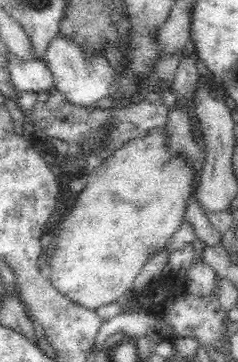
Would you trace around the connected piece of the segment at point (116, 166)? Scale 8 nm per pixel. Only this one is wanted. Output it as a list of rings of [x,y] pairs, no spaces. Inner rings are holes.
[[[159,127],[159,129],[153,129],[149,135],[145,135],[142,138],[131,139],[129,143],[125,143],[123,147],[119,148],[119,151],[114,151],[109,156],[92,167],[92,170],[85,174],[86,185],[78,193],[75,199],[75,205],[69,215],[65,219],[61,219],[59,223],[59,233],[57,238],[54,238],[55,253],[49,257],[51,263],[47,270],[49,280],[52,282],[53,287],[59,291],[61,295],[68,297],[72,302],[77,305],[86,307],[87,309],[97,310],[101,305],[107,305],[113,301],[119,301],[122,299],[123,293],[132,289],[132,283],[135,281],[137,275],[139,275],[143,265],[149,261],[149,256],[161,251],[163,246],[169,238],[179,229],[180,225],[184,223],[185,207],[187,207],[187,199],[189,199],[195,189],[197,175],[193,172],[192,167],[188,163],[188,160],[181,155],[176,155],[173,151],[168,151],[166,147],[166,132],[165,127]]]

